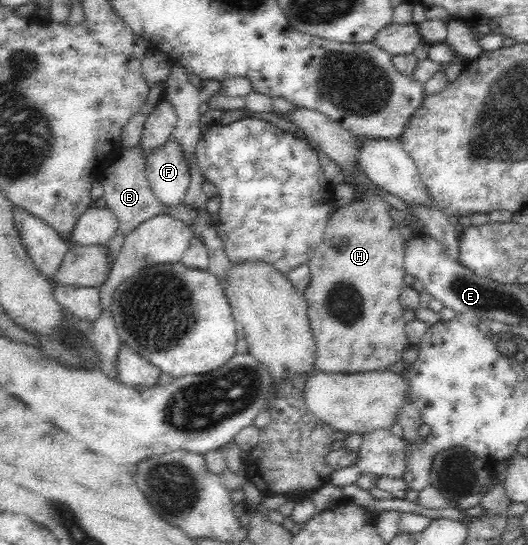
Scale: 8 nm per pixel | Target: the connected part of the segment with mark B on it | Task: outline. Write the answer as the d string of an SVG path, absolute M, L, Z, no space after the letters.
M142 145L120 149L118 156L106 166L103 172L103 178L100 181L104 189L103 196L106 199L107 207L118 217L118 230L116 230L114 236L112 236L107 244L108 257L110 257L112 264L121 251L124 237L141 222L153 216L158 216L158 214L167 214L184 221L184 223L191 227L193 220L196 218L198 208L195 208L195 206L186 206L183 203L178 203L175 206L168 207L168 205L158 201L154 191L150 189L146 174Z

